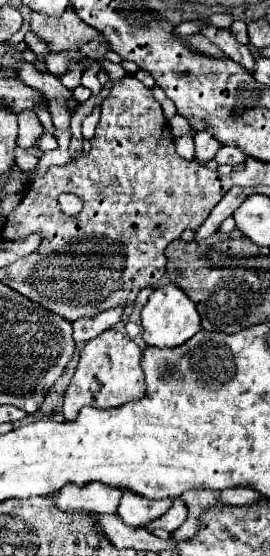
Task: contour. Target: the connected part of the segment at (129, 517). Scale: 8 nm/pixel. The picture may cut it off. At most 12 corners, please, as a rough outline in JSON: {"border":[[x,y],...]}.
{"border":[[121,490],[117,514],[129,526],[163,516],[169,498],[149,500]]}

